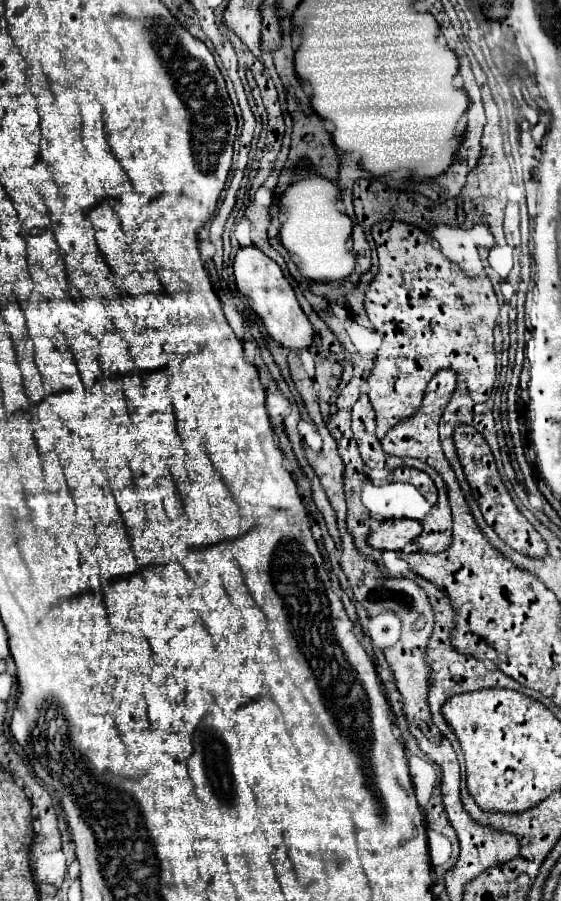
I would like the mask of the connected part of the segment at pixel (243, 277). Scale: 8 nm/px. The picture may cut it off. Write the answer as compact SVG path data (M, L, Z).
M254 244L244 246L234 256L234 276L236 276L236 288L248 298L252 310L264 320L268 334L280 346L292 348L292 350L302 350L310 346L314 330L296 300L294 288L290 286L280 266L272 258L264 256L264 252Z

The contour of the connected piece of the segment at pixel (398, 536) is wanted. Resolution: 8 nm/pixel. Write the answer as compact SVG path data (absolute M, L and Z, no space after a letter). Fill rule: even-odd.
M386 520L380 524L378 530L368 536L368 542L380 550L402 550L408 542L420 536L420 530L420 520Z

